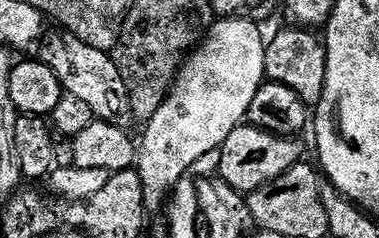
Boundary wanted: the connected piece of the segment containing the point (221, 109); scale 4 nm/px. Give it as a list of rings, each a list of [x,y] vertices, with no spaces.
[[[219,18],[212,23],[207,35],[203,37],[201,43],[192,51],[191,55],[183,61],[183,66],[176,76],[174,84],[171,86],[170,92],[167,93],[167,101],[157,110],[157,114],[153,114],[153,118],[146,121],[143,132],[143,144],[141,140],[141,151],[137,156],[137,171],[141,182],[143,183],[143,193],[145,194],[145,202],[147,203],[148,213],[155,214],[155,211],[164,207],[165,201],[168,199],[169,193],[179,183],[179,179],[188,175],[192,169],[198,165],[201,158],[205,158],[205,154],[210,152],[218,152],[222,148],[225,138],[229,138],[229,134],[233,134],[233,130],[247,120],[247,111],[253,102],[253,94],[257,94],[259,87],[265,83],[265,58],[267,57],[267,44],[265,36],[263,40],[263,32],[258,23],[254,20],[245,20],[242,18]]]

